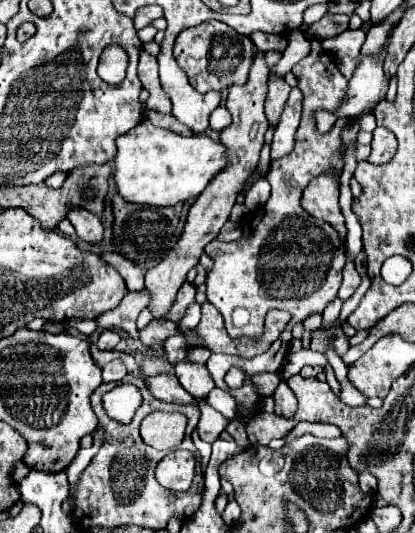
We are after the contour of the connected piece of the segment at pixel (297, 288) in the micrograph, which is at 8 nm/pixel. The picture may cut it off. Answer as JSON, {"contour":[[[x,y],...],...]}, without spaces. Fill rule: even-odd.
{"contour":[[[312,40],[310,54],[300,60],[294,70],[298,78],[298,88],[304,94],[304,112],[302,122],[296,132],[296,144],[290,154],[272,162],[268,172],[268,182],[272,186],[270,200],[260,208],[246,216],[242,226],[242,238],[236,242],[210,242],[204,252],[212,258],[214,266],[206,278],[206,296],[208,300],[220,310],[224,316],[224,326],[230,336],[250,336],[258,338],[264,330],[264,316],[272,308],[284,308],[294,318],[288,322],[280,338],[270,346],[266,354],[254,358],[240,358],[240,356],[226,356],[226,354],[212,354],[208,360],[208,370],[218,388],[228,390],[238,406],[256,410],[262,404],[262,396],[256,394],[252,376],[260,372],[276,372],[286,354],[290,344],[290,332],[296,322],[304,322],[310,314],[320,314],[328,302],[336,298],[336,292],[342,284],[342,270],[346,264],[346,256],[340,244],[336,230],[324,222],[310,218],[308,212],[302,208],[300,198],[308,182],[318,174],[333,174],[335,171],[341,175],[344,160],[340,152],[340,132],[348,118],[336,122],[336,126],[328,134],[318,134],[312,122],[316,110],[336,110],[342,104],[342,98],[348,88],[348,80],[340,74],[338,64],[332,56],[320,46],[318,40]],[[236,366],[246,374],[242,388],[228,388],[224,382],[226,372]]]}

